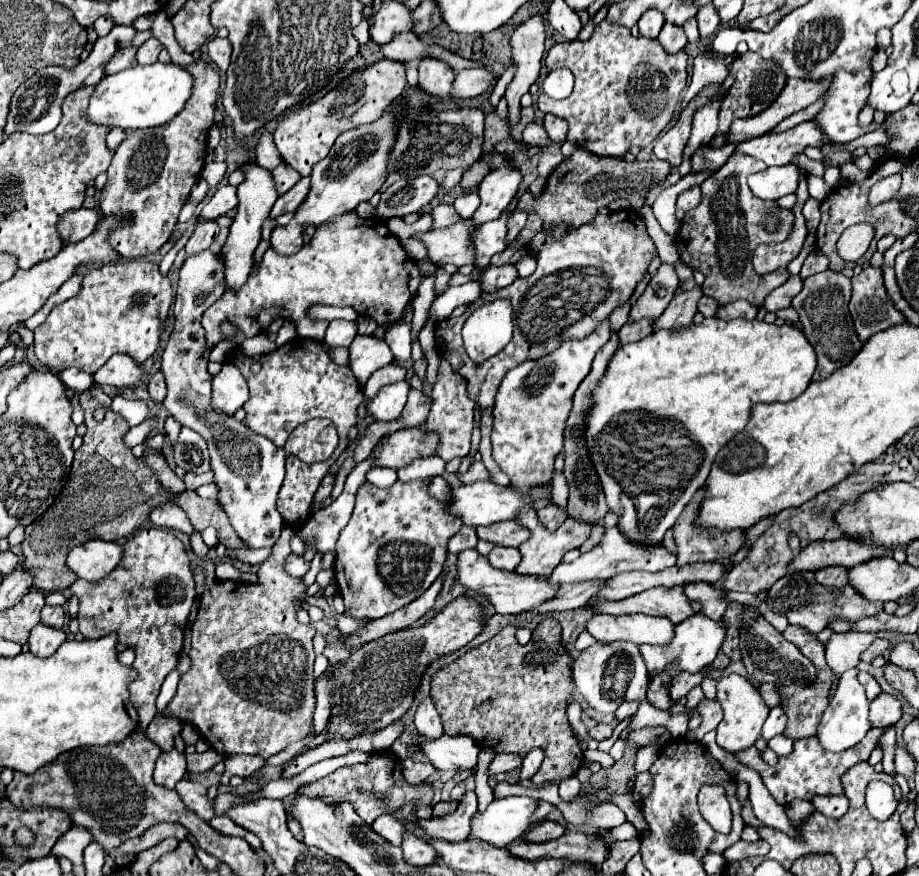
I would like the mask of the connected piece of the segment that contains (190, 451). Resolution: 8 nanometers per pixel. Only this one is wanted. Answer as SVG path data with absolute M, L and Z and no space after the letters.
M182 427L178 441L172 443L172 449L174 449L174 461L178 467L192 473L210 471L210 457L208 457L206 441L196 431Z

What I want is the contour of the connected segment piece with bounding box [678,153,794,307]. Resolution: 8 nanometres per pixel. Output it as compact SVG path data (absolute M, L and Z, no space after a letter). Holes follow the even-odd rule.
M734 153L724 167L720 167L712 177L702 183L702 201L698 207L686 211L682 219L682 229L678 237L680 259L704 273L704 295L726 305L738 299L746 299L752 305L760 307L770 289L758 289L758 275L752 269L752 251L762 243L780 243L784 241L794 223L794 213L788 209L778 209L774 201L762 201L750 193L748 177L752 173L764 171L766 165L744 153ZM774 215L778 219L776 231L766 231L766 217Z

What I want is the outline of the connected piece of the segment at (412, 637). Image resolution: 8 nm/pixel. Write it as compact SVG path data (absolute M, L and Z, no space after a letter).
M458 597L424 627L408 627L374 639L352 651L344 663L330 661L328 673L334 677L334 709L328 723L328 741L374 733L402 717L412 707L414 693L430 663L470 643L482 627L482 607L474 599Z

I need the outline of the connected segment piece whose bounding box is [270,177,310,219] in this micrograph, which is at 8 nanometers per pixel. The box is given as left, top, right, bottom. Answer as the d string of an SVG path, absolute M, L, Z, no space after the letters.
M302 177L288 193L284 193L282 197L278 197L278 201L274 203L272 211L270 211L270 217L276 219L278 215L282 213L290 213L290 211L296 211L298 205L306 199L306 193L310 191L310 177Z

